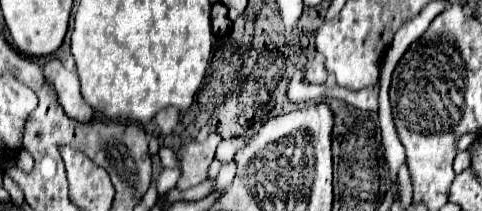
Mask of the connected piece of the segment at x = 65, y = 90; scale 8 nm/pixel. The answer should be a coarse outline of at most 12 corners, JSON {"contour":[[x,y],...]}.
{"contour":[[58,58],[42,66],[66,116],[86,124],[94,110],[80,96],[76,72]]}

